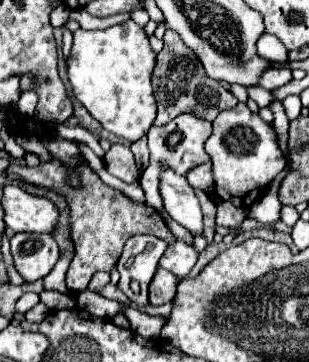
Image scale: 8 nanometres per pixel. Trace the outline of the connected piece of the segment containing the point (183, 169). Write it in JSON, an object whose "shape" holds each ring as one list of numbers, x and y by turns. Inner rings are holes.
{"shape":[[178,115,174,121,170,121,164,127,150,127,148,131,148,149,150,149,150,163,148,167,142,171,140,175,140,185,146,193,146,205,154,207,156,211,162,211,162,197,160,197,160,173,164,173,164,169,172,169,176,175,186,175,190,169,208,163,208,153,204,153,204,141,212,135,212,123,198,119,194,115],[172,133,180,135,180,141,174,149,168,149,166,141]]}

